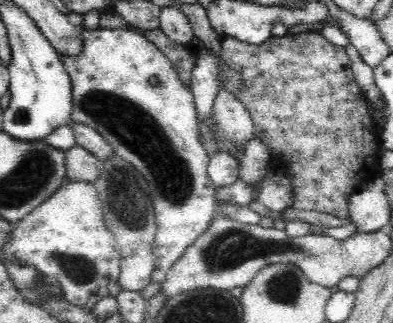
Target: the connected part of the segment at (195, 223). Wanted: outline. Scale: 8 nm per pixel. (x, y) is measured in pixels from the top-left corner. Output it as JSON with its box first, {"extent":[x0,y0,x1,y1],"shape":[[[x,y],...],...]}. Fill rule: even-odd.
{"extent":[59,23,218,285],"shape":[[[82,23],[78,32],[81,37],[79,54],[59,54],[71,79],[71,120],[97,131],[114,148],[115,154],[133,165],[147,181],[158,231],[153,244],[155,265],[150,283],[159,285],[173,262],[207,230],[218,204],[217,187],[208,175],[210,158],[199,141],[194,96],[189,87],[179,81],[167,57],[139,30],[89,28]]]}

